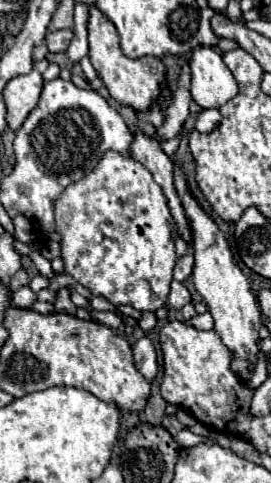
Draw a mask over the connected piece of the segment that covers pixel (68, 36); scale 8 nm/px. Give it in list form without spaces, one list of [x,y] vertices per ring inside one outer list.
[[[61,29],[61,31],[47,33],[45,35],[45,45],[49,47],[51,53],[61,53],[61,51],[67,51],[71,39],[73,39],[73,33],[69,29]]]

